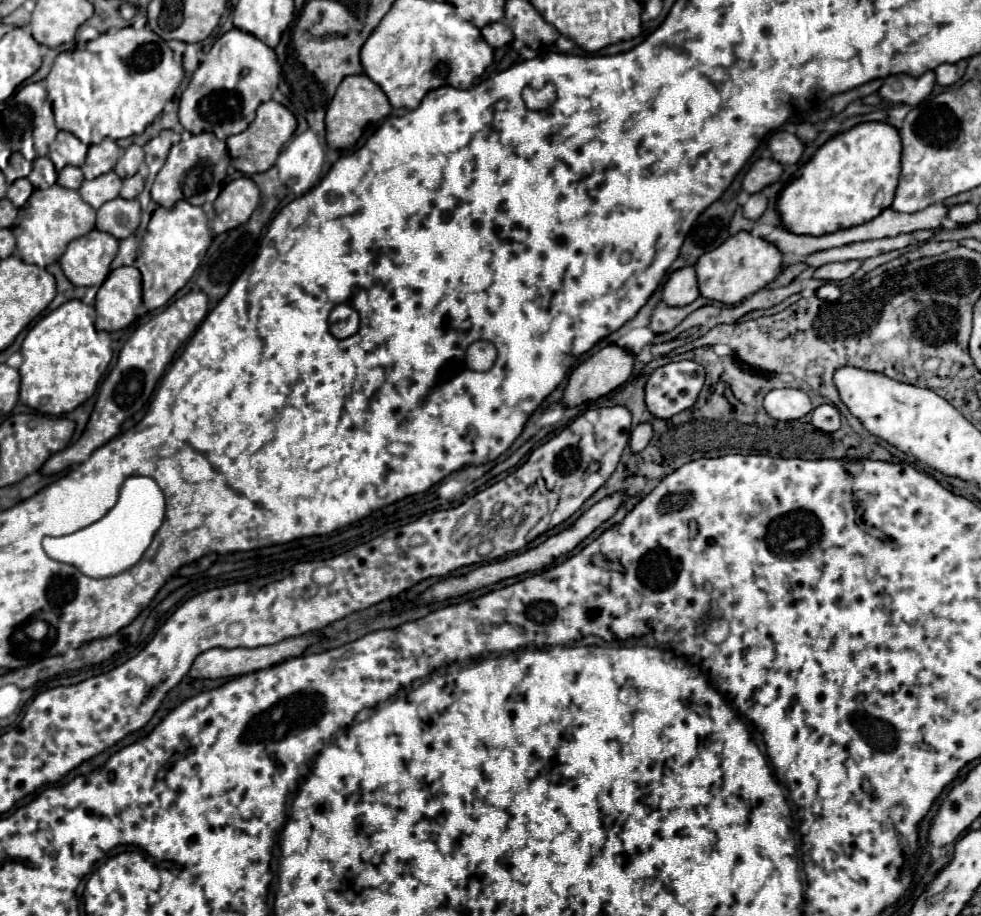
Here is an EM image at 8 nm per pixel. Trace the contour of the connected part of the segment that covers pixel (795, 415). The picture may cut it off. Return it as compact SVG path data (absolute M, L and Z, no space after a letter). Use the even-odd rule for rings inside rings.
M795 388L771 390L765 396L763 406L771 418L781 420L781 422L799 420L813 410L809 396L803 390L795 390Z

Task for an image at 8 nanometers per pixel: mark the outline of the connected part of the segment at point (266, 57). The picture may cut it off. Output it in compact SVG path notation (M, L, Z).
M229 30L223 34L205 60L195 70L187 90L181 94L179 120L191 134L213 132L225 140L243 132L253 120L259 104L271 100L281 79L281 67L273 48L243 30Z

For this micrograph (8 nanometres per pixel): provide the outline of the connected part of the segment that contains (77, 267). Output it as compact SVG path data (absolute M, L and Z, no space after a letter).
M91 230L67 246L59 264L73 286L101 286L117 254L117 246L119 240L111 234Z

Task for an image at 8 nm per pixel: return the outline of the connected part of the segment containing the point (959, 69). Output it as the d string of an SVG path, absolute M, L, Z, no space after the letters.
M941 64L941 66L937 66L935 68L937 84L941 84L941 86L955 84L963 76L963 70L965 70L965 64Z

